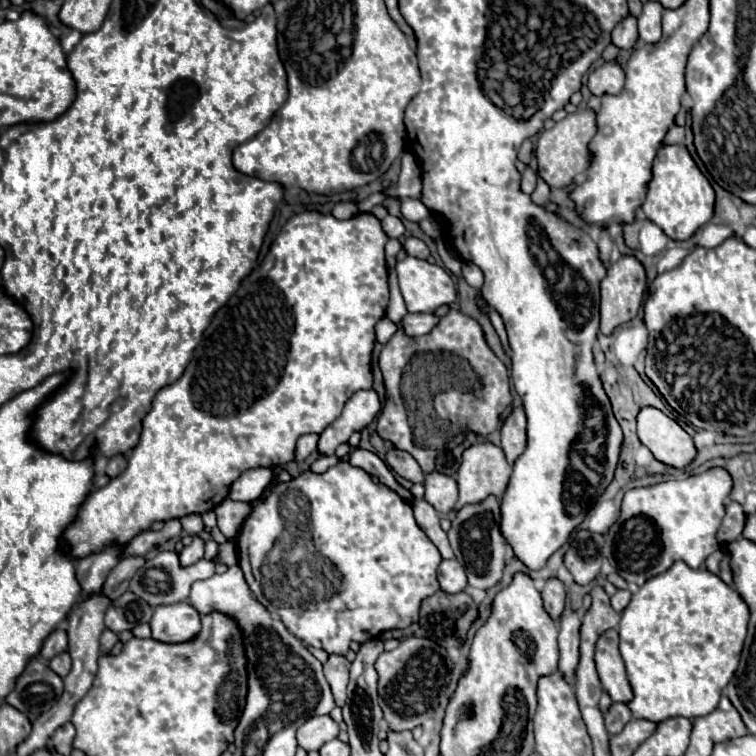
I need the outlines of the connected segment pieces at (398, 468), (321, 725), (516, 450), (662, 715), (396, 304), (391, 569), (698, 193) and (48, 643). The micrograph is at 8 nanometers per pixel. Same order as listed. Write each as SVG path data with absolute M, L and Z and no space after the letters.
M389 449L385 455L385 463L403 479L413 481L413 483L423 483L423 471L419 467L419 463L401 449Z
M321 715L321 717L307 719L297 729L297 741L305 751L317 751L327 741L335 739L337 733L339 733L339 725L329 715Z
M515 407L509 417L503 421L501 427L501 449L505 451L507 461L513 465L515 459L525 451L527 447L527 433L525 433L527 421L523 407Z
M679 561L665 573L647 579L647 583L631 597L631 603L621 613L619 623L619 649L635 695L629 703L633 717L659 723L675 715L693 719L711 713L739 665L743 639L747 635L747 621L749 609L743 597L731 585L723 583L719 575L707 569L691 569Z
M389 269L389 289L391 289L391 297L389 297L389 307L387 307L387 317L399 325L403 315L408 313L406 309L403 297L401 297L401 291L399 291L399 285L397 285L397 279L395 279L395 269Z
M339 461L335 467L329 467L321 475L305 471L291 483L309 499L313 541L315 549L323 555L325 565L307 565L305 571L297 573L277 573L275 565L267 565L265 555L271 551L275 539L283 531L283 517L279 515L275 495L259 503L241 529L237 549L239 567L243 569L245 581L251 587L253 595L267 607L267 611L277 613L285 627L307 645L339 655L345 655L349 651L349 641L365 643L383 631L405 629L415 623L419 619L421 601L439 589L437 567L441 563L441 555L439 549L427 539L427 535L419 531L411 505L387 485L373 483L365 471L351 467L347 461Z
M663 145L653 163L653 179L645 203L641 205L647 219L657 223L663 233L675 241L689 239L701 225L713 217L715 191L707 177L699 171L685 145Z
M55 629L43 643L43 649L41 649L41 655L49 661L53 659L55 655L63 653L67 649L67 633L65 629Z

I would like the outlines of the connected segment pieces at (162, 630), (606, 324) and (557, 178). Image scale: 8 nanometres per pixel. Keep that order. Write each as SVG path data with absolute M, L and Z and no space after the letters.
M187 601L155 607L149 625L153 639L165 643L183 643L187 639L193 639L201 627L199 613Z
M633 255L611 263L601 281L601 333L611 335L621 323L637 315L647 287L645 269Z
M583 109L583 111L569 113L563 121L555 123L553 129L545 129L539 133L535 157L537 157L539 175L545 179L547 185L567 187L567 185L571 185L571 181L577 173L583 173L587 169L587 163L591 163L591 153L587 151L587 143L593 139L595 131L597 131L595 111Z

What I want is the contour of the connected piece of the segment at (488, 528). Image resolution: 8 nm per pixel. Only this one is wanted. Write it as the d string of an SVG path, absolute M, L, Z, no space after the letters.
M489 495L485 501L475 505L463 505L457 513L457 517L451 523L451 529L447 531L447 537L451 541L453 553L457 561L463 565L469 585L477 589L489 589L501 579L503 561L505 561L505 537L501 535L501 511L499 511L499 497Z

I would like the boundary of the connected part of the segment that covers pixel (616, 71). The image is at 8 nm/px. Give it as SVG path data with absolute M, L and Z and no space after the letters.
M605 61L589 75L589 89L597 97L605 93L617 95L623 89L623 83L625 83L625 73L617 61L611 61L611 63Z

